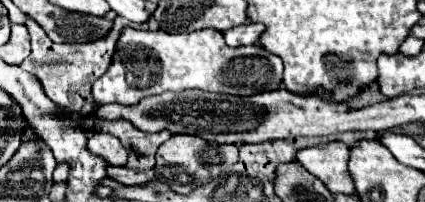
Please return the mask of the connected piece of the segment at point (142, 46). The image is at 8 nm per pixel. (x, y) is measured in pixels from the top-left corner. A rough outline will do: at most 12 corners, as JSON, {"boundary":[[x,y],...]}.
{"boundary":[[124,28],[96,106],[190,88],[248,96],[282,84],[262,46],[212,28]]}

